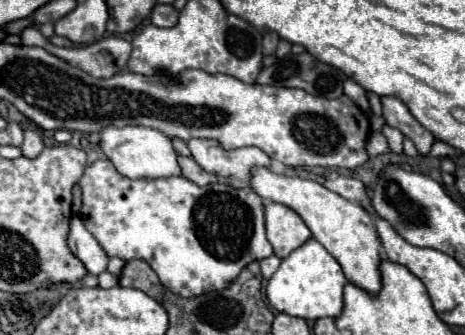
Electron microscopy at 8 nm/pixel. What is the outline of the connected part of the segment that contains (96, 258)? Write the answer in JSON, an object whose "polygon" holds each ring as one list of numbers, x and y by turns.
{"polygon":[[74,215,70,219,70,235,68,235,68,247,72,253,84,263,90,275,100,275,108,267,108,255,100,247,100,243,88,233,82,219]]}

